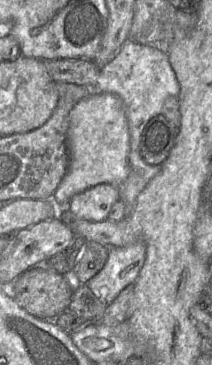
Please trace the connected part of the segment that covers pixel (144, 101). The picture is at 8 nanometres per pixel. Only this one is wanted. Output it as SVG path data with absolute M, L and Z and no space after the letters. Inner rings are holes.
M126 40L115 57L101 68L98 80L88 85L90 93L111 93L118 96L125 107L130 134L130 151L138 151L141 136L148 121L157 116L168 97L178 98L180 86L166 52L160 48Z

